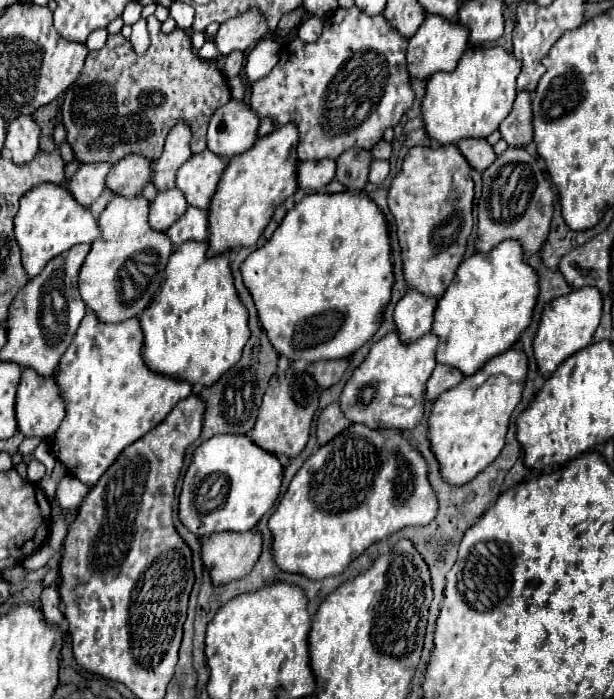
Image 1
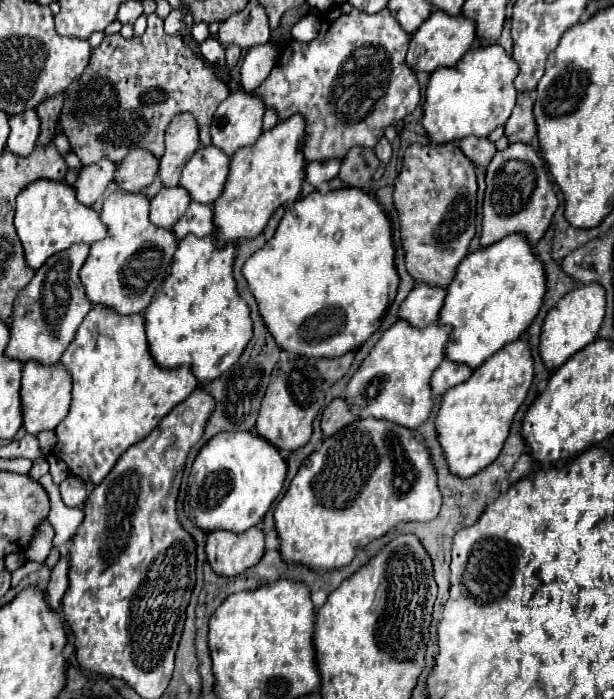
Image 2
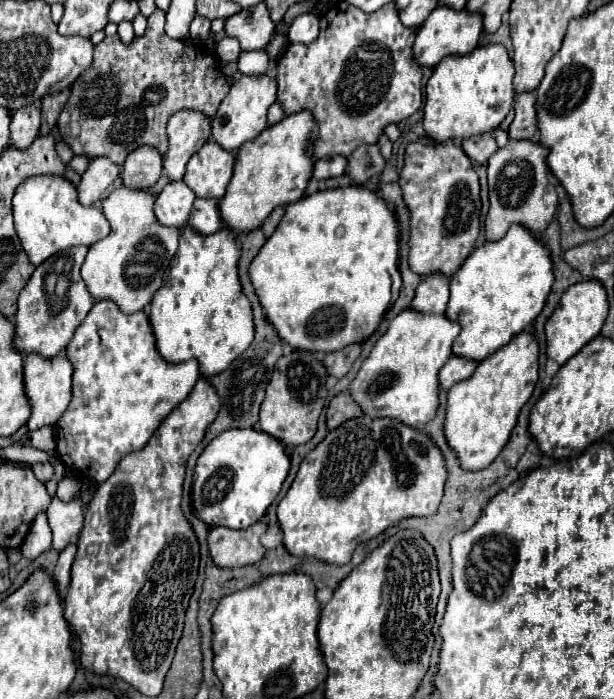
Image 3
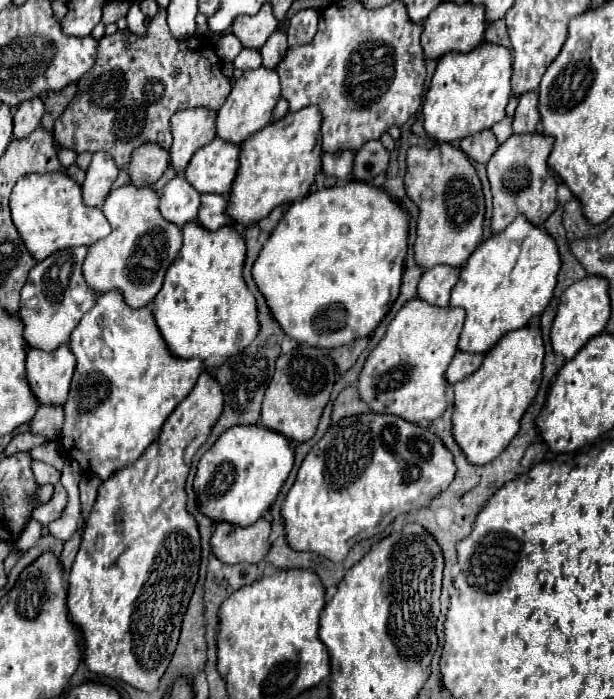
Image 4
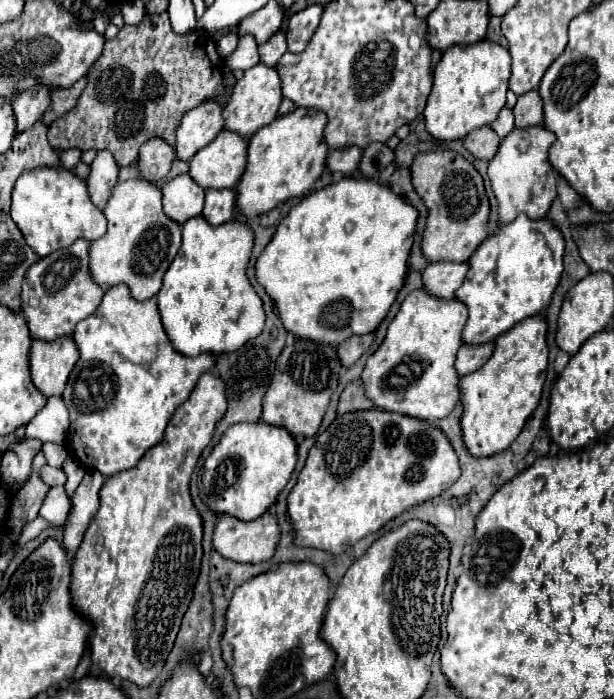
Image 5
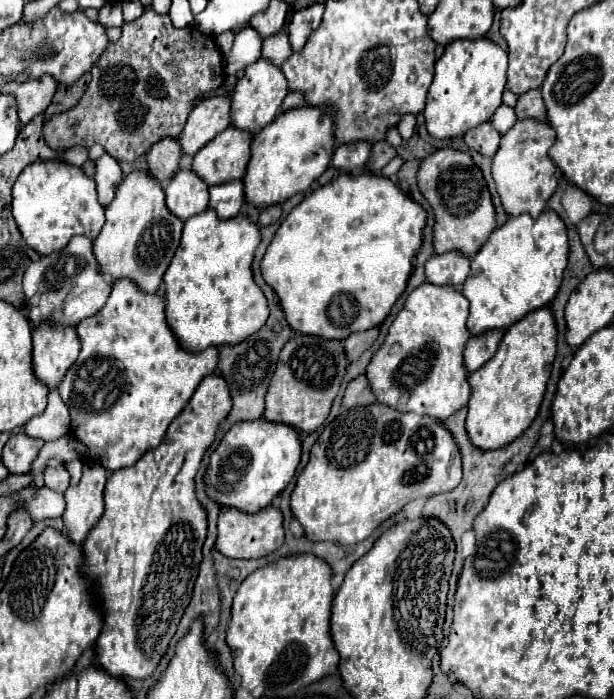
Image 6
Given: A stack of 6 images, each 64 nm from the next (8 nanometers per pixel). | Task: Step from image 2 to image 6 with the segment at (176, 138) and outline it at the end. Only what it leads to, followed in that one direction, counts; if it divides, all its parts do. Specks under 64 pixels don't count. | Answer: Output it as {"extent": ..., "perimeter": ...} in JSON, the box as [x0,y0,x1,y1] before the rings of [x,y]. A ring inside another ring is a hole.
{"extent":[180,96,228,154],"perimeter":[[[228,96],[204,98],[194,106],[180,134],[184,154],[196,154],[202,146],[206,146],[216,134],[220,134],[228,126]]]}

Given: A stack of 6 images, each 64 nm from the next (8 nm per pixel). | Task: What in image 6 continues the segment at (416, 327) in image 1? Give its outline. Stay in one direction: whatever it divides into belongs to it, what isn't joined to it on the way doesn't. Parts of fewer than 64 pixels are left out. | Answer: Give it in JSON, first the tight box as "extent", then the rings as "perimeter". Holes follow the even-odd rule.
{"extent":[426,252,470,288],"perimeter":[[[446,252],[444,256],[432,256],[426,262],[426,278],[432,284],[452,284],[460,288],[470,272],[470,258],[462,252]]]}

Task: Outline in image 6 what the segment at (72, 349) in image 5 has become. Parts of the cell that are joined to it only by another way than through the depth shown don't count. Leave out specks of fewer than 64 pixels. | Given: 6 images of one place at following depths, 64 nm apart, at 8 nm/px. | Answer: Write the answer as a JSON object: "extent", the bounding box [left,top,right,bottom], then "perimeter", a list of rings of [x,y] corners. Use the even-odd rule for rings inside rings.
{"extent":[32,324,80,388],"perimeter":[[[38,324],[32,330],[34,342],[34,374],[48,384],[48,388],[56,388],[66,370],[76,362],[80,352],[80,338],[76,336],[76,328],[60,328],[60,324]]]}

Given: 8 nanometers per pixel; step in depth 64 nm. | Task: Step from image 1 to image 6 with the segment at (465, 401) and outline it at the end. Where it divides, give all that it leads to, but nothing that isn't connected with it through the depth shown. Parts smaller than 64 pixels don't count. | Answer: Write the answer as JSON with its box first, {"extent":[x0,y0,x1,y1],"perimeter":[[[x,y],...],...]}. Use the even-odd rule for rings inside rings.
{"extent":[466,306,556,450],"perimeter":[[[548,306],[528,312],[522,320],[512,324],[494,358],[490,358],[480,370],[470,374],[472,398],[468,402],[466,432],[474,446],[482,450],[496,450],[516,440],[532,424],[542,404],[546,382],[556,360],[556,320]]]}

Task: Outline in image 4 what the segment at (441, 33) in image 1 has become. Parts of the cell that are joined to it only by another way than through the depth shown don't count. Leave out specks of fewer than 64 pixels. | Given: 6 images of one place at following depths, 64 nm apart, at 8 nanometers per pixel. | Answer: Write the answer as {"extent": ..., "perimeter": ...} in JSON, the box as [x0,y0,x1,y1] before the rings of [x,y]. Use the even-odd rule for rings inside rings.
{"extent":[422,2,486,58],"perimeter":[[[442,2],[438,8],[434,8],[432,14],[424,20],[424,32],[422,32],[422,48],[426,58],[440,58],[446,52],[470,52],[476,48],[486,30],[486,16],[482,4],[454,4],[454,2]]]}

